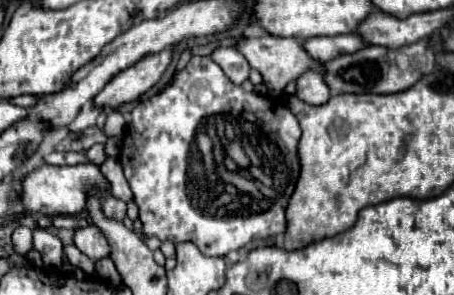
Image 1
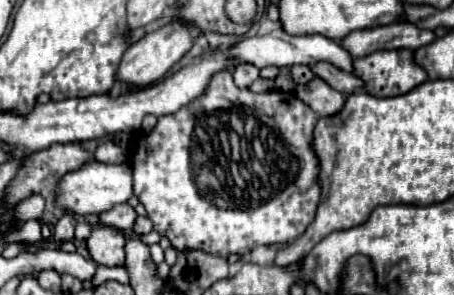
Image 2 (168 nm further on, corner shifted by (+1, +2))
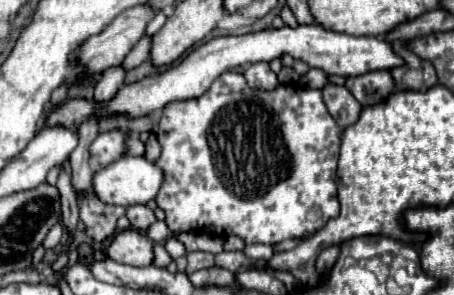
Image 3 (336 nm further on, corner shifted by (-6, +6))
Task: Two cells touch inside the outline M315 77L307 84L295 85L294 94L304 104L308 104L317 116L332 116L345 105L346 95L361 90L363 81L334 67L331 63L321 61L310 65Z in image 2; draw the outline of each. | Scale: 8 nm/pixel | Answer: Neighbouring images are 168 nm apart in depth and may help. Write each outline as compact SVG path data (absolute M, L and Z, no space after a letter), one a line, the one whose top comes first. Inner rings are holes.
M321 61L310 65L310 69L315 77L322 78L331 88L335 88L344 95L361 90L363 87L363 81L353 76L353 73L342 71L331 63Z
M314 77L307 84L295 85L294 94L308 104L317 116L332 116L345 105L346 95L331 88L322 78Z

